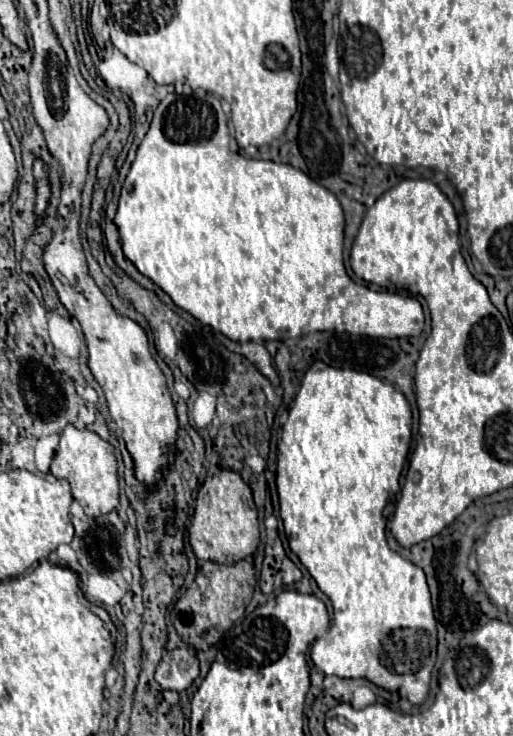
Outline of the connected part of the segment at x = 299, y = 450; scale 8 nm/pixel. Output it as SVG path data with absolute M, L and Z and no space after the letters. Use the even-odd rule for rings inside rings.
M314 362L310 366L310 370L306 372L300 392L296 394L296 400L290 408L290 416L282 428L282 440L278 444L278 470L276 470L276 486L278 486L278 496L280 496L280 516L284 520L284 528L288 534L288 542L292 552L300 558L300 562L308 568L308 572L312 574L312 578L316 580L318 588L332 600L332 615L330 625L324 636L320 636L310 650L310 658L314 662L316 668L320 668L324 674L334 674L340 678L366 678L370 682L374 682L380 688L386 688L390 692L398 690L400 684L400 692L412 702L412 704L420 704L426 700L426 694L430 690L430 676L432 676L432 668L436 662L436 644L438 644L438 630L436 630L436 618L434 618L434 610L432 610L432 602L430 602L430 590L426 584L426 576L424 570L418 568L416 564L412 564L410 560L402 558L398 552L390 550L388 542L386 542L386 520L388 514L394 512L394 504L396 504L396 494L400 490L400 474L410 450L410 440L412 440L412 412L410 412L410 404L404 398L404 394L376 378L370 376L366 372L356 372L356 370L344 370L344 368L332 368L324 362Z

